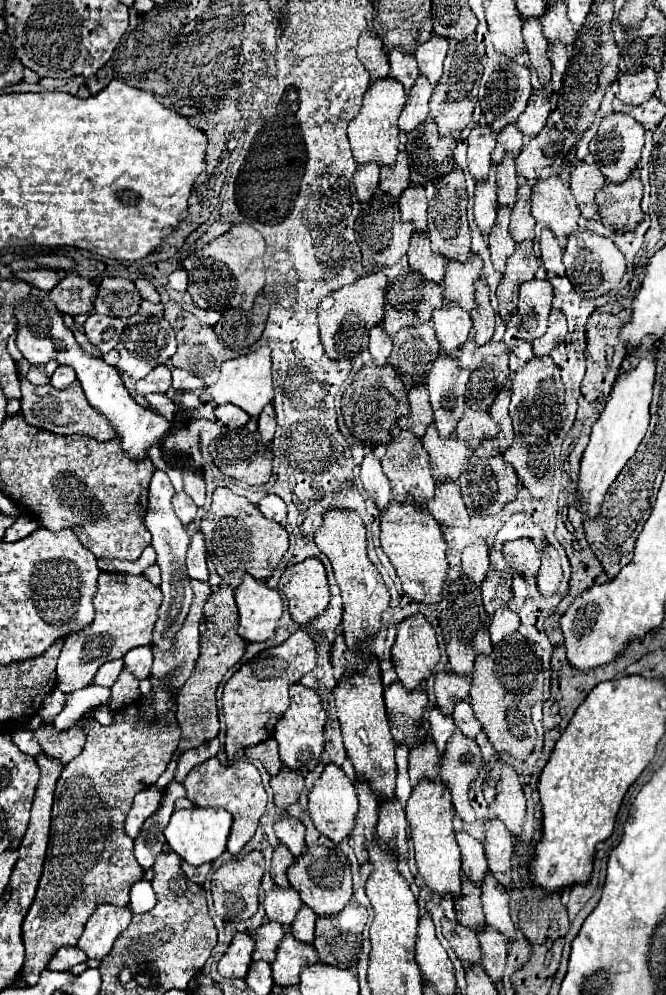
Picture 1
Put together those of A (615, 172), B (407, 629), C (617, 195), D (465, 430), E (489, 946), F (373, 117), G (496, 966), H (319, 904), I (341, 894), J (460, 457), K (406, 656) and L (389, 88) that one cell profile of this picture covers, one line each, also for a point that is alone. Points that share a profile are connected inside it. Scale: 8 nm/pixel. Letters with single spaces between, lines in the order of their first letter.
A
B K
C
D
E G
F L
H I
J

